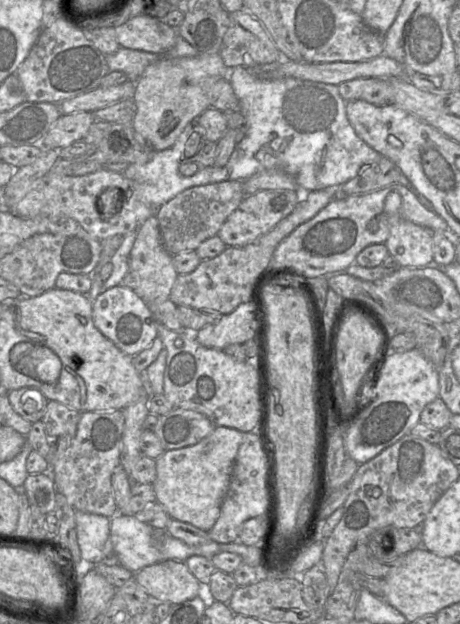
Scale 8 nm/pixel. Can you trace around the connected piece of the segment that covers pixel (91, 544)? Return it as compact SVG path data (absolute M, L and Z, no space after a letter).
M75 511L75 522L82 559L95 566L108 556L112 556L111 518L99 514Z

